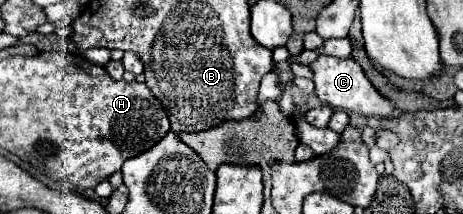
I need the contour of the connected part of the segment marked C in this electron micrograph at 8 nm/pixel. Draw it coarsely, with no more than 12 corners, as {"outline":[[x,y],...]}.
{"outline":[[319,56],[315,94],[333,108],[391,116],[353,58]]}

